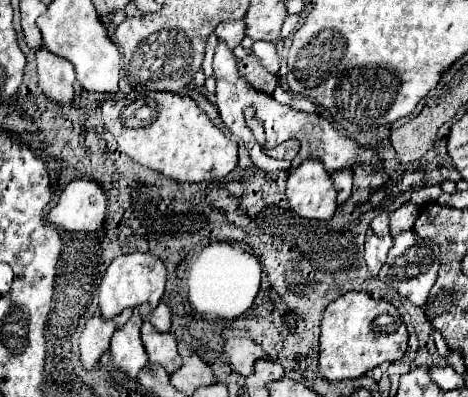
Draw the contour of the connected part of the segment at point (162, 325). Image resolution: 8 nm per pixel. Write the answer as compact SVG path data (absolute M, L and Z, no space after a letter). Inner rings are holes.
M161 301L155 309L151 309L149 305L141 305L141 313L143 313L143 319L153 323L157 327L157 331L161 333L167 333L169 331L169 325L171 325L171 309L165 301Z

